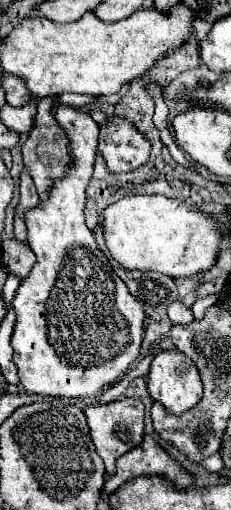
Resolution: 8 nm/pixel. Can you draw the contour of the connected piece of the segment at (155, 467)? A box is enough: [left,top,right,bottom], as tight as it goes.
[104,436,194,494]

